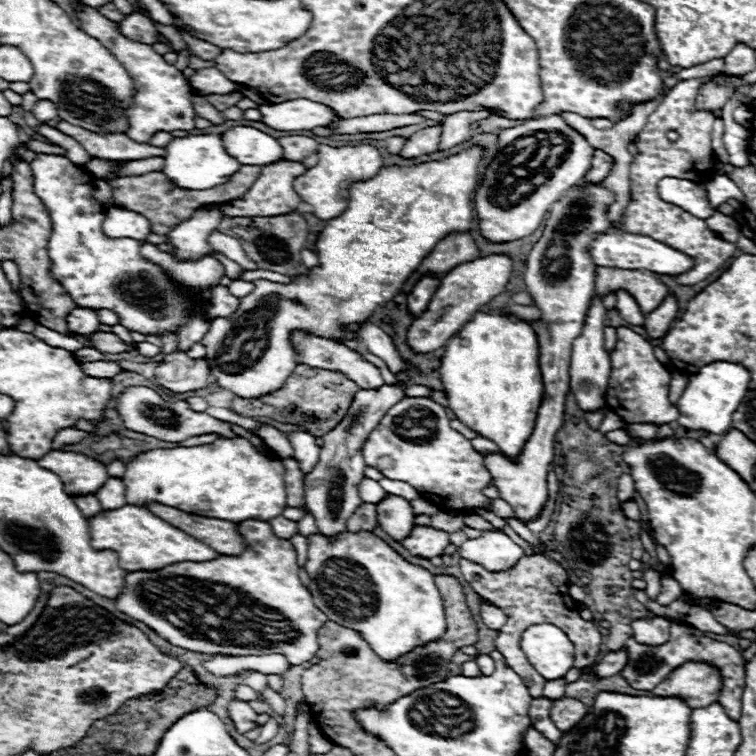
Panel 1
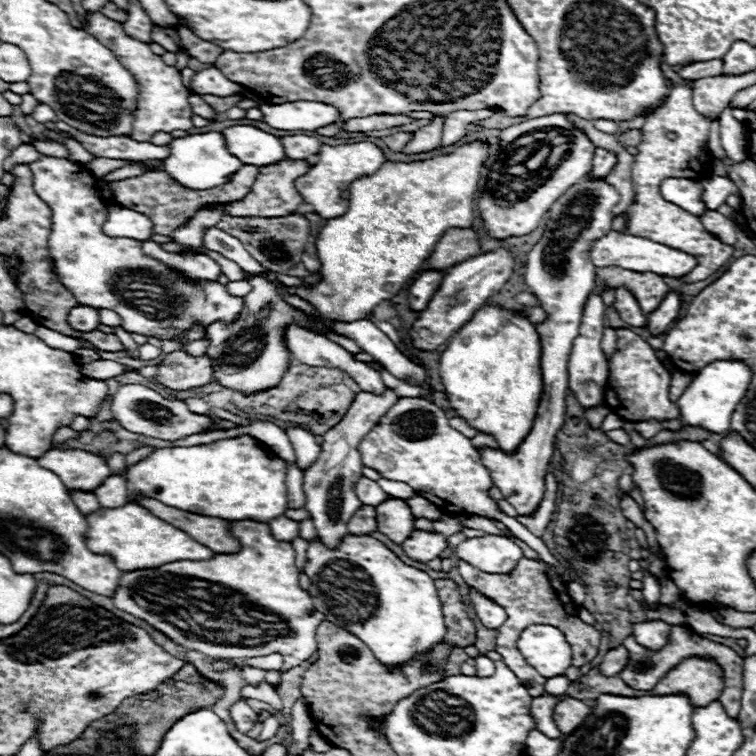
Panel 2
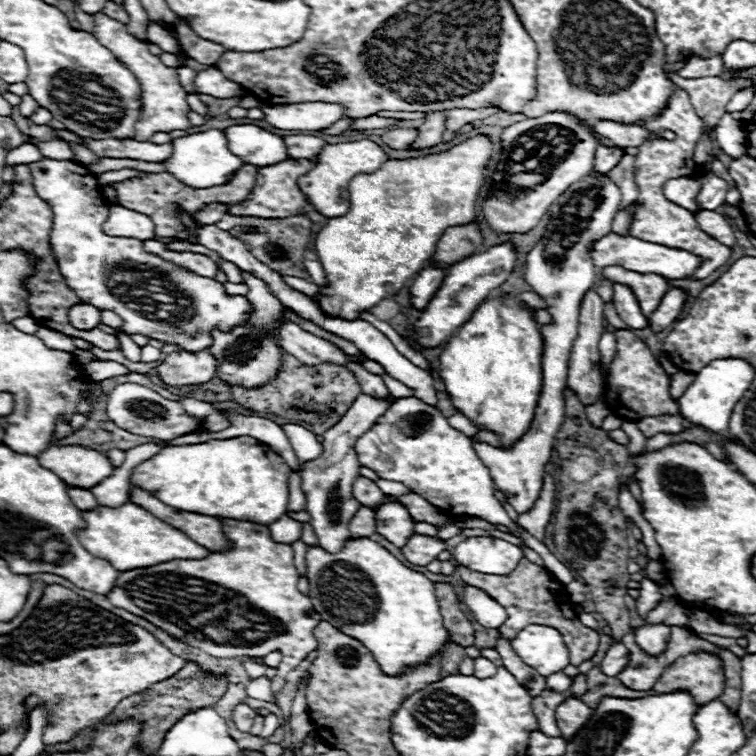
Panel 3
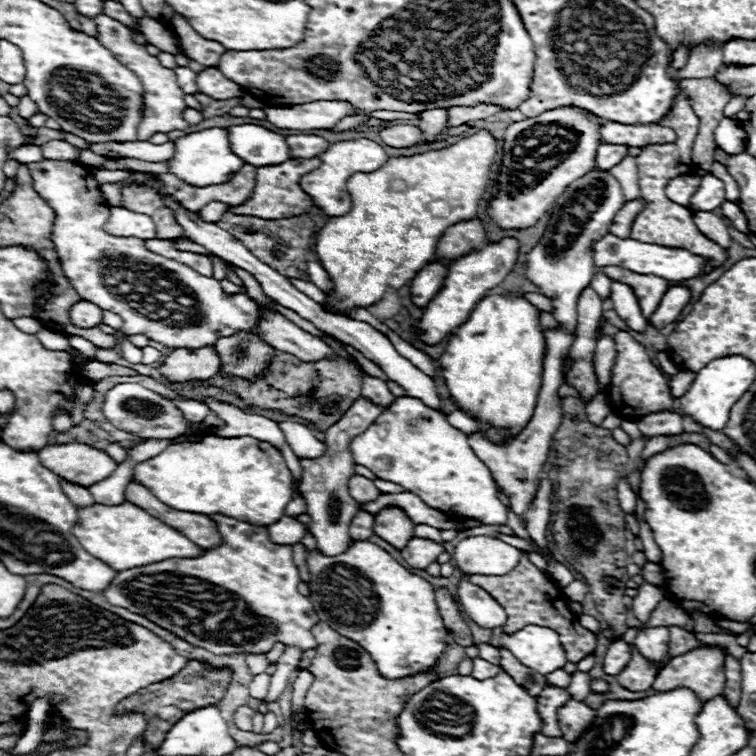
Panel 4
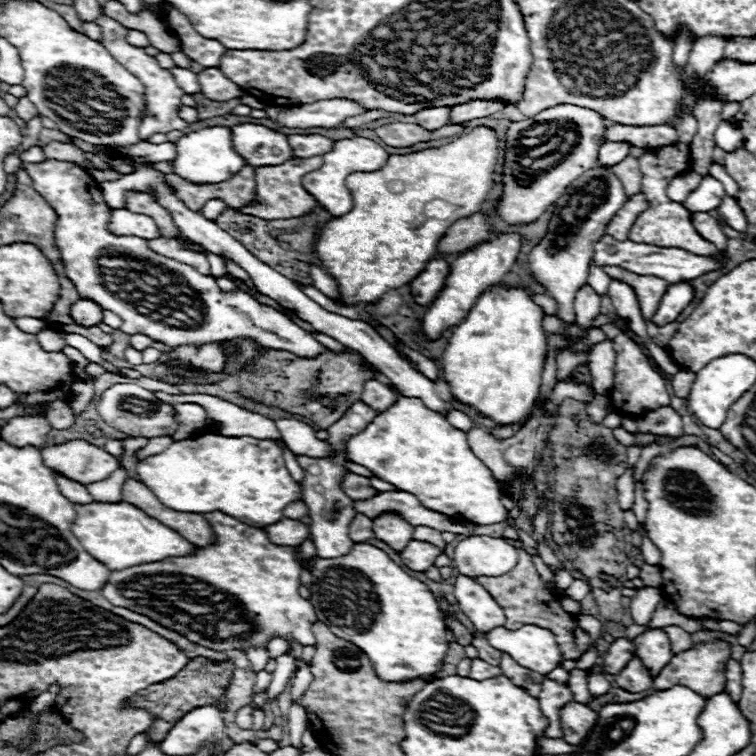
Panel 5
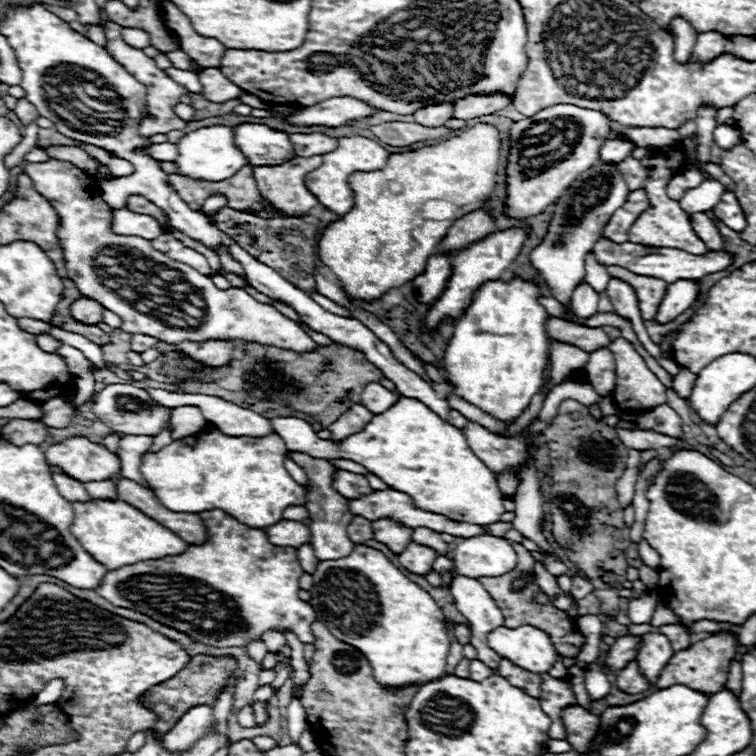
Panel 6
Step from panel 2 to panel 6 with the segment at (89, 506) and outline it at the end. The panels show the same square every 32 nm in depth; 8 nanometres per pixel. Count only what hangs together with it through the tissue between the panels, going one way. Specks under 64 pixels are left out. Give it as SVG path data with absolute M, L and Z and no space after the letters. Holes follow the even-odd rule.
M50 466L50 472L52 472L52 478L56 480L58 492L60 492L66 500L72 500L72 502L90 500L90 496L88 496L88 492L84 490L82 482L72 480L70 476L66 476L66 474L64 474L60 468L56 468L56 466Z

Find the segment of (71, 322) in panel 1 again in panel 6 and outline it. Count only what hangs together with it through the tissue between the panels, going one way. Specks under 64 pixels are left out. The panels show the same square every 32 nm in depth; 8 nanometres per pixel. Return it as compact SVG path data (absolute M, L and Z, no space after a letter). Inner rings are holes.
M80 296L74 304L72 304L72 316L82 322L82 324L98 324L102 322L102 306L100 302L92 300L92 298L86 298L86 296Z

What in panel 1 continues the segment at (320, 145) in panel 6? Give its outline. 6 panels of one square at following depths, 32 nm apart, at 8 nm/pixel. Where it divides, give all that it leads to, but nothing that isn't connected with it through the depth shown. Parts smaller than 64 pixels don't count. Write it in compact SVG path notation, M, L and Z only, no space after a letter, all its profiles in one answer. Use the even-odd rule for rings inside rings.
M286 136L280 138L280 146L284 150L284 160L302 160L318 150L318 142L308 136Z

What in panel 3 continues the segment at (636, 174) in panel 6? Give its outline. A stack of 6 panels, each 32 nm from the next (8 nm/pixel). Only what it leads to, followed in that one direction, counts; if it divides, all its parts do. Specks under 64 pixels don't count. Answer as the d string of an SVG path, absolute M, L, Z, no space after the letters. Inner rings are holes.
M624 154L620 164L616 168L612 168L612 172L608 172L608 176L620 186L620 192L622 192L620 208L628 206L630 202L634 202L638 198L638 188L636 188L636 180L634 180L634 156Z

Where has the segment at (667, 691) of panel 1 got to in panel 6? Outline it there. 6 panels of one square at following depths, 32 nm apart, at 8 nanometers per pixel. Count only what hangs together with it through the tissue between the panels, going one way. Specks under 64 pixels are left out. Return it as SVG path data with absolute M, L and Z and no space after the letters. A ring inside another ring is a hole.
M714 632L712 636L692 644L692 648L686 648L684 652L676 652L672 656L672 660L666 664L666 668L662 670L662 674L658 676L656 688L668 688L672 684L684 684L692 690L706 692L706 694L720 692L726 686L728 668L736 656L736 644L738 644L736 632Z

